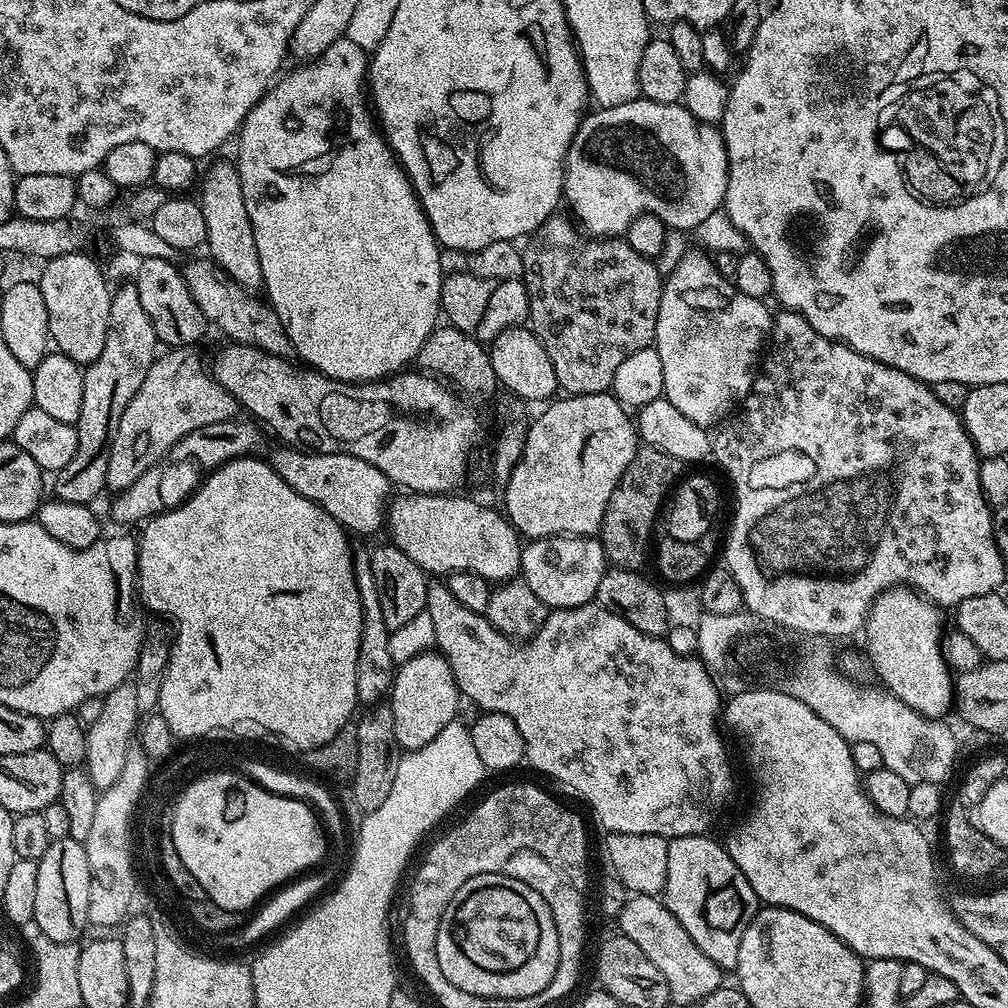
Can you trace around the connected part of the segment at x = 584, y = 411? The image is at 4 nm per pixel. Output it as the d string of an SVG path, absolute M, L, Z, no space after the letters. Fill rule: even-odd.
M611 391L599 392L598 394L582 394L581 396L565 395L564 400L556 398L547 405L548 408L532 424L532 429L525 431L524 449L522 450L519 462L513 467L507 483L503 485L504 490L504 508L511 525L520 533L521 537L528 540L539 540L541 536L596 536L602 526L602 518L606 514L606 502L610 502L610 494L614 494L614 486L622 478L626 466L636 456L638 451L638 433L633 417L626 411L625 405L621 404Z

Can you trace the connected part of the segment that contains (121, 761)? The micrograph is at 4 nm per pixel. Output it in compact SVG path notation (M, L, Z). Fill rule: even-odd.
M132 682L119 684L103 697L102 710L98 714L98 722L87 725L85 738L86 771L90 782L97 790L114 786L122 774L122 766L126 764L129 748L133 747L134 737L138 732L138 725L142 719L142 710L138 706L136 685Z

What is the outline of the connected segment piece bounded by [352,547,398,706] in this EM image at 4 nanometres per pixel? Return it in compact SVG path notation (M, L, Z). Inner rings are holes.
M356 548L352 569L356 575L358 594L362 602L362 638L358 646L358 670L356 671L356 698L361 705L379 704L391 693L392 679L396 676L397 664L390 658L390 629L382 618L382 606L378 602L378 586L374 586L374 574L370 574L369 549Z

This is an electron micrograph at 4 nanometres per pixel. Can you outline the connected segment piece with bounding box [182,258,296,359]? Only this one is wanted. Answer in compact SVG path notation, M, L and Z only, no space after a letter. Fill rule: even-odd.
M203 259L190 261L188 265L183 265L182 271L186 286L209 325L224 332L235 343L252 345L275 357L293 359L296 351L271 305L254 297L256 295L231 279L212 259Z

